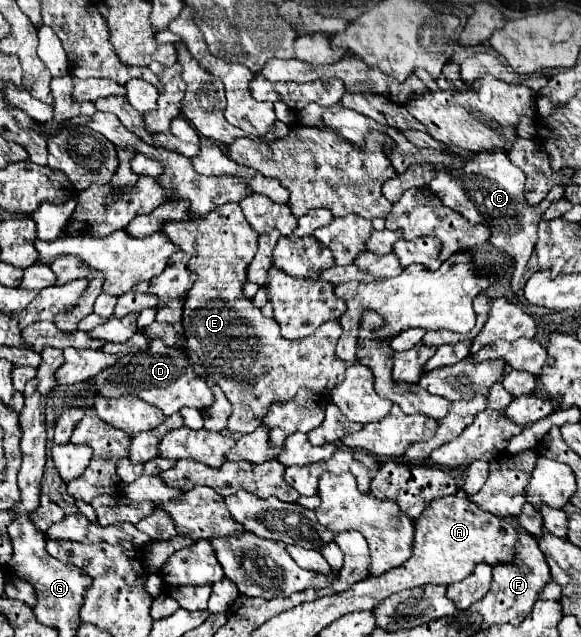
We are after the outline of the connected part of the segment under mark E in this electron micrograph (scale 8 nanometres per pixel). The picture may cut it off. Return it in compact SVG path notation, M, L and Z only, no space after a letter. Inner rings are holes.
M225 203L207 213L207 217L167 221L161 231L179 245L181 251L191 255L189 271L195 273L197 279L187 291L185 305L183 298L173 299L157 311L157 322L181 321L187 347L199 357L203 371L223 389L233 405L233 413L227 421L231 433L255 431L273 401L289 401L301 387L313 389L315 393L327 393L343 381L345 363L335 355L337 341L343 333L339 321L321 325L307 339L289 341L281 337L277 321L263 317L243 295L247 265L257 251L259 235L247 223L239 203ZM265 367L265 377L251 385L251 379L255 379Z

